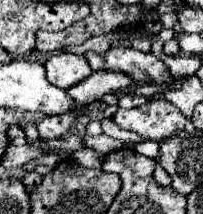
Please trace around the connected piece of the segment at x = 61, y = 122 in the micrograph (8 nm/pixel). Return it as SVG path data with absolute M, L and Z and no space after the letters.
M67 113L67 115L63 115L63 117L45 117L45 119L37 125L39 135L41 135L43 139L63 137L63 135L67 135L67 131L69 131L69 127L73 125L75 119L77 119L77 117L75 117L73 113Z

